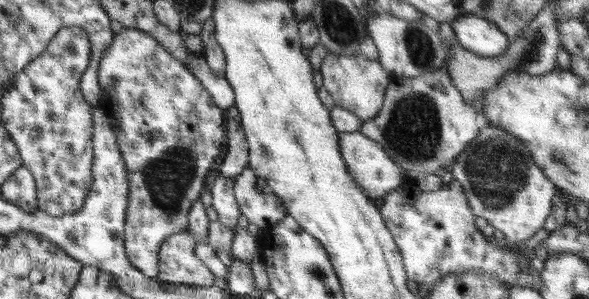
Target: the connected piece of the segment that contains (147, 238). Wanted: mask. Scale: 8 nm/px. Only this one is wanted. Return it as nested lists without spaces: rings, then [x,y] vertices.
[[[123,27],[114,35],[112,45],[106,49],[98,67],[98,82],[102,99],[98,106],[111,121],[112,131],[128,170],[129,201],[125,216],[125,253],[140,273],[151,278],[158,275],[160,247],[168,235],[185,232],[189,225],[189,212],[200,199],[206,173],[222,151],[224,143],[224,112],[197,77],[176,60],[158,40],[138,28]]]

